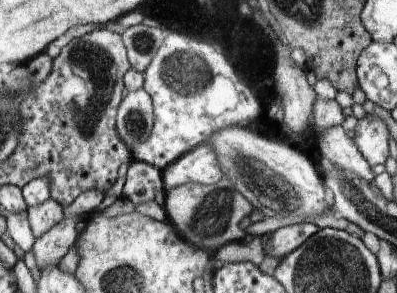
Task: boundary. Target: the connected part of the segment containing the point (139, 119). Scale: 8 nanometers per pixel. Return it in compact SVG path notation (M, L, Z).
M144 88L131 91L118 108L120 137L134 151L150 139L154 127L154 102Z

